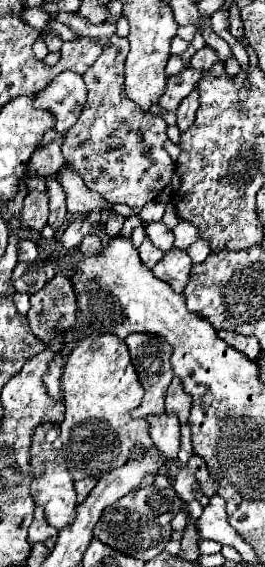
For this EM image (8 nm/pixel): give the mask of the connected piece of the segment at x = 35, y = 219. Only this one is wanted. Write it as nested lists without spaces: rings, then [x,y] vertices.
[[[32,191],[24,199],[24,207],[20,211],[20,223],[24,229],[32,229],[40,233],[48,221],[48,193]]]

